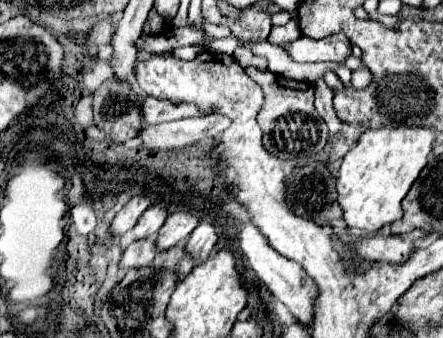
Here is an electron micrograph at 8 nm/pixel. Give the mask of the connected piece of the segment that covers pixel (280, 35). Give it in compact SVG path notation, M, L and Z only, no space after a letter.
M290 21L290 23L284 25L284 27L272 27L268 41L270 41L272 45L278 45L280 49L286 51L288 43L292 43L292 39L298 39L300 35L302 35L302 33L300 33L300 27L298 27L298 21Z

